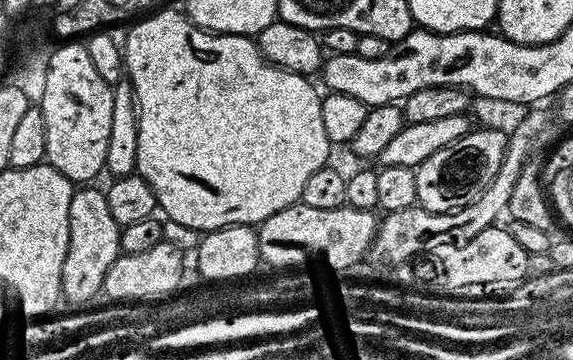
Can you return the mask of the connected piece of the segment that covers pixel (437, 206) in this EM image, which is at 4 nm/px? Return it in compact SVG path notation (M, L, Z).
M482 128L479 132L472 130L464 138L452 142L452 146L444 146L444 150L436 150L432 158L414 169L418 204L433 212L452 212L476 202L476 198L488 190L504 162L507 139L505 131Z

